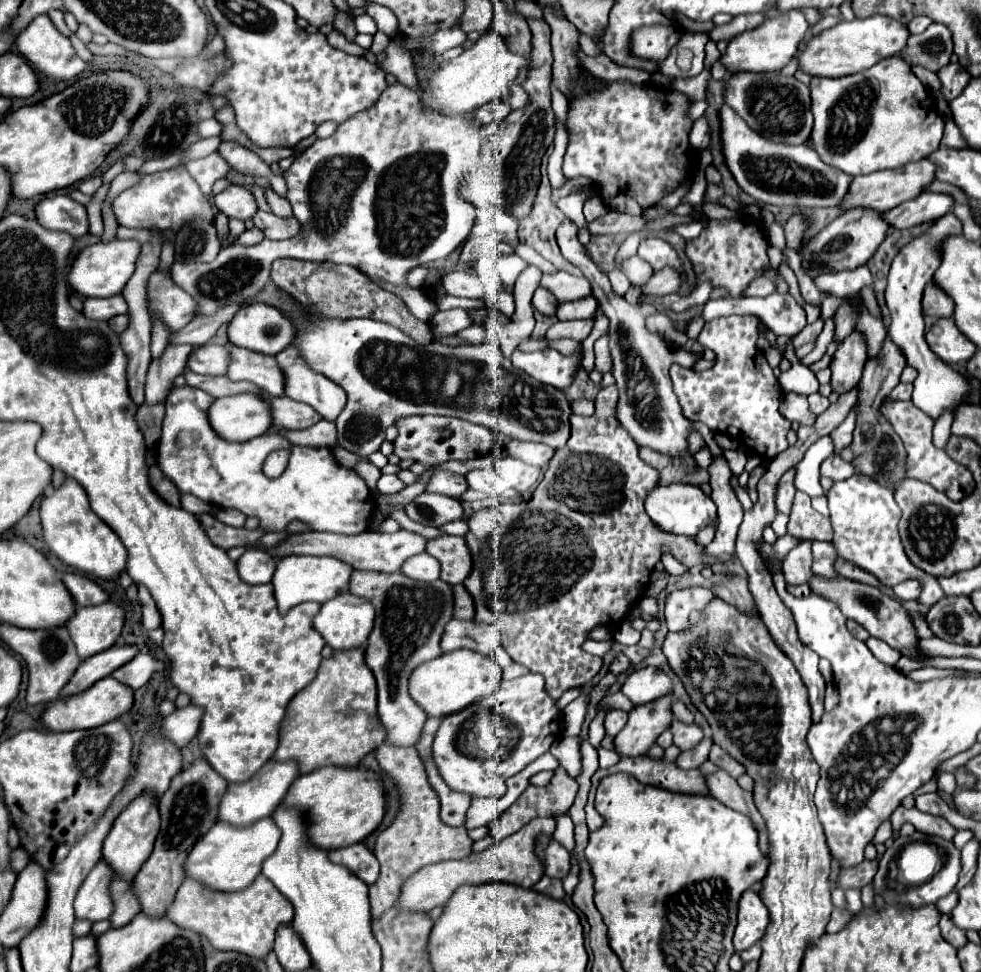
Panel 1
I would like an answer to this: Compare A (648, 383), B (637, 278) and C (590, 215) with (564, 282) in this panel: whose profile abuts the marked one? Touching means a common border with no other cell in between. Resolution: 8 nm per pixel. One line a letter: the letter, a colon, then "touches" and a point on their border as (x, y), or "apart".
A: touches (586, 279)
B: apart
C: apart

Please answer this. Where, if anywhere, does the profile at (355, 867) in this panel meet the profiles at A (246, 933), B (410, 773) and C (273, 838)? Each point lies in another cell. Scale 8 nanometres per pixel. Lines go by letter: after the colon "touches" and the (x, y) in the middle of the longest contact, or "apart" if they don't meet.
A: apart
B: touches (378, 866)
C: apart

